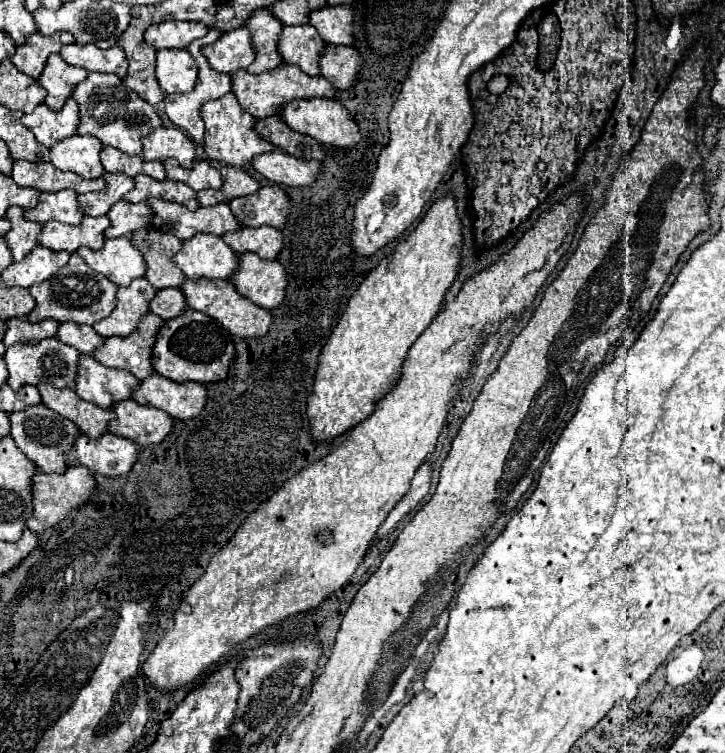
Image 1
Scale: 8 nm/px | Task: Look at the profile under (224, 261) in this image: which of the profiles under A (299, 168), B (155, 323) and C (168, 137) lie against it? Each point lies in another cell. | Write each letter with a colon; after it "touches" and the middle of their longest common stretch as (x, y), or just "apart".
A: apart
B: apart
C: apart

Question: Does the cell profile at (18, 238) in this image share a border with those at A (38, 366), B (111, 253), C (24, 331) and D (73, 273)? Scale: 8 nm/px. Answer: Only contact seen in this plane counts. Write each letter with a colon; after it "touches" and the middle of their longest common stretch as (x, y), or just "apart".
A: apart
B: apart
C: apart
D: apart

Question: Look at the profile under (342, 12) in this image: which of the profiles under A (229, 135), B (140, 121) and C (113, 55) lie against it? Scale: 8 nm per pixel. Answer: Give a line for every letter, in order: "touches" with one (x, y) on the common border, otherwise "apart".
A: apart
B: apart
C: apart

